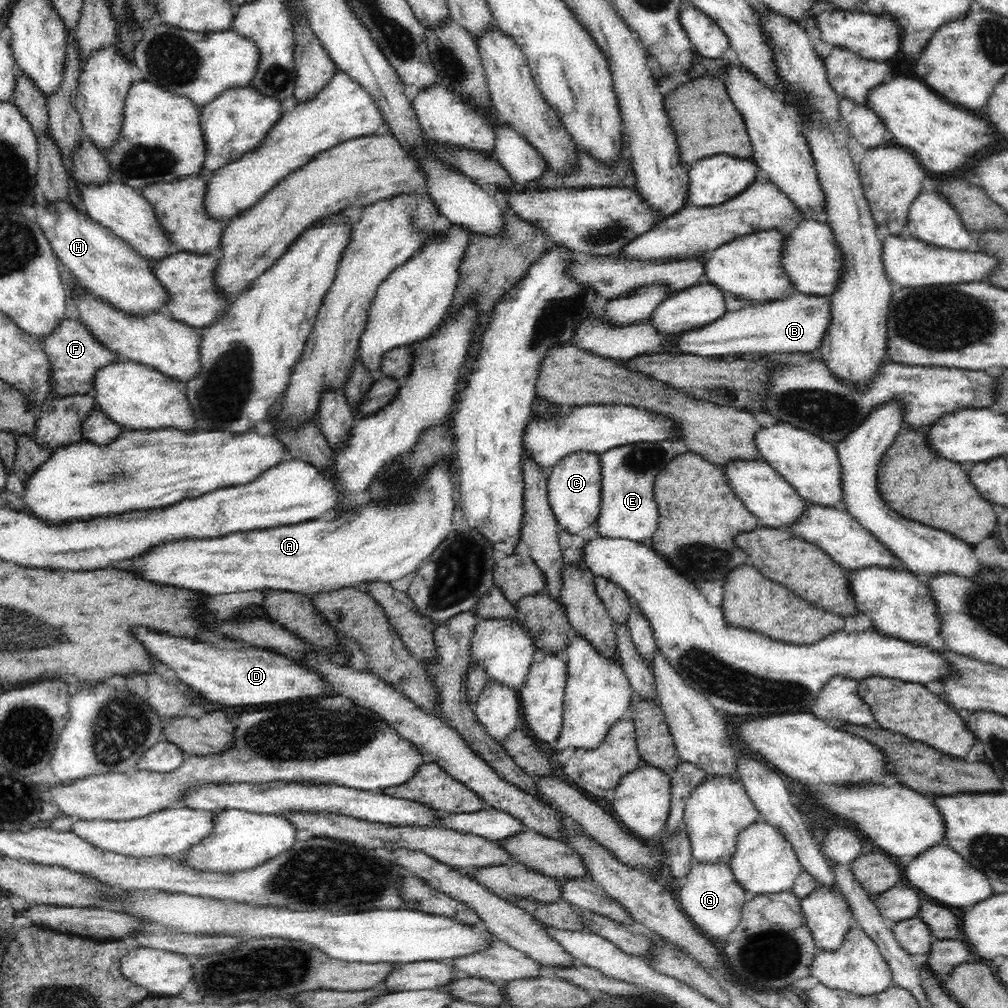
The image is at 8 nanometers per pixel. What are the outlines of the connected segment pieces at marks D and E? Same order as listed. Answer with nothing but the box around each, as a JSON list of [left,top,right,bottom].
[[136,628,332,706],[592,441,685,542]]

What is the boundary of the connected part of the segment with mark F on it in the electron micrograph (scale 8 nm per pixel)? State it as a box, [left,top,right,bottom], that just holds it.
[41,319,119,396]

